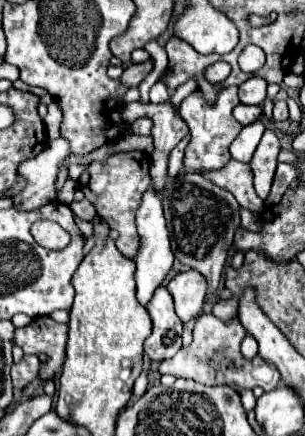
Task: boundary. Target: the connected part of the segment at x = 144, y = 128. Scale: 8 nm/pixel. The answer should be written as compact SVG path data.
M138 117L138 121L132 123L132 131L134 131L136 135L150 135L150 131L152 131L152 119Z

